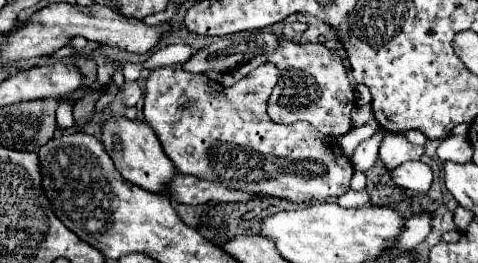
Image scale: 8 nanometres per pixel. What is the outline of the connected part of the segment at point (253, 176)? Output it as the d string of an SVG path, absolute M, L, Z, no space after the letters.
M180 64L162 66L154 70L146 82L146 100L144 100L144 120L156 132L164 152L174 162L176 170L182 174L192 174L202 180L220 182L232 190L256 194L256 196L274 196L290 202L316 204L326 198L338 198L348 192L350 180L354 174L350 158L346 158L336 142L320 134L308 122L296 124L276 124L266 114L266 100L274 84L278 82L278 70L272 64L262 64L244 76L234 86L226 88L206 74L188 74Z

